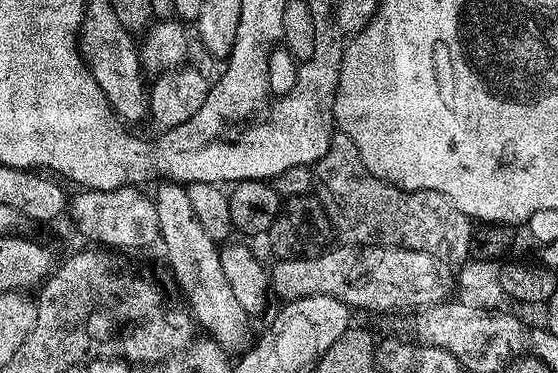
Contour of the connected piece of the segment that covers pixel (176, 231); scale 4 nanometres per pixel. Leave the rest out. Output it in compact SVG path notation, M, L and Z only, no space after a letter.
M163 183L153 193L158 240L163 241L163 249L167 252L167 265L175 276L181 292L187 296L195 317L208 329L206 331L227 351L232 351L247 337L247 321L249 315L237 303L237 295L225 279L219 262L219 249L215 245L216 238L201 227L201 223L193 215L193 203L189 203L186 188L179 183Z

